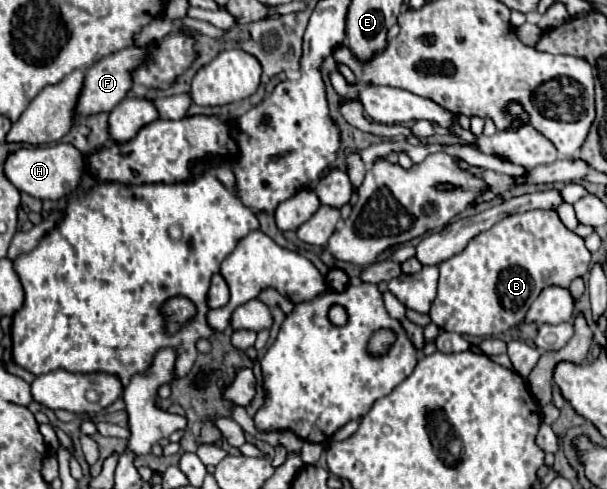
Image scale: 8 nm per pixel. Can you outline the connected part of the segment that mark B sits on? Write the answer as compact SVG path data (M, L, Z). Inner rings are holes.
M530 210L522 214L512 214L510 218L504 218L502 222L494 224L490 230L484 230L474 236L462 252L440 264L438 296L432 302L430 318L442 330L458 332L462 336L498 336L524 322L530 304L546 286L556 284L568 288L576 276L584 276L588 272L588 264L590 252L586 250L584 240L570 232L560 222L554 210Z

